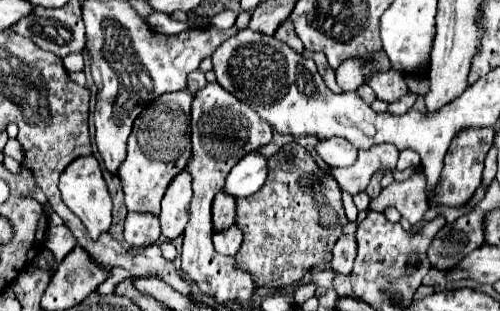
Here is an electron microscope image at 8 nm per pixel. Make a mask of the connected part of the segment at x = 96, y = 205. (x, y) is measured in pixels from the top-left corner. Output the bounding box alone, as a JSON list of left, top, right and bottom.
[59,155,113,239]

